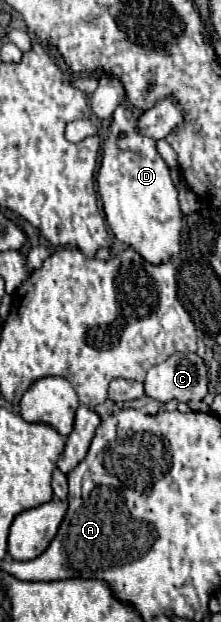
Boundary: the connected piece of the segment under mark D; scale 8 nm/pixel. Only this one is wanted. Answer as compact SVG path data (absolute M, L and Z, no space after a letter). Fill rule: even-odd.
M126 106L116 108L114 118L110 122L110 134L104 140L104 156L102 156L102 164L98 172L98 192L104 204L106 222L110 230L114 232L114 236L122 244L134 248L146 262L162 264L162 262L168 262L172 256L180 254L180 230L182 230L184 214L178 206L178 192L170 180L170 170L166 162L160 158L160 154L156 152L156 142L152 138L138 134L138 130L134 130L136 120L138 116ZM122 132L126 134L124 138L120 138Z

